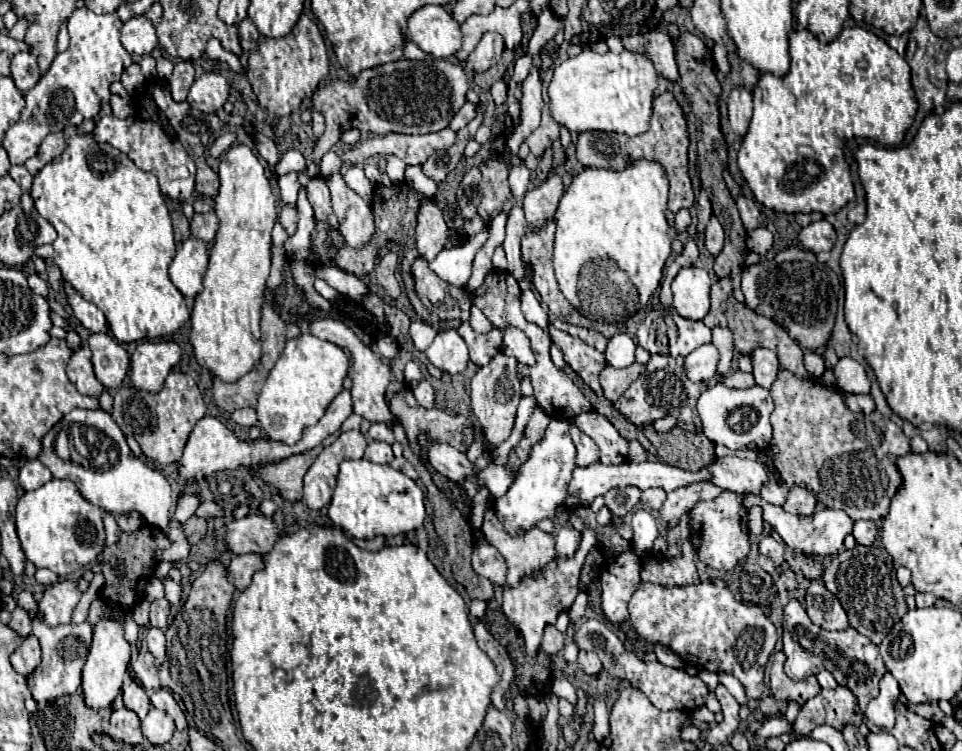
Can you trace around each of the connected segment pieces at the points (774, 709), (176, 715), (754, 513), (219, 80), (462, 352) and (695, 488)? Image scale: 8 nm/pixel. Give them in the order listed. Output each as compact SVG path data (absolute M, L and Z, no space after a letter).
M766 696L764 700L760 700L760 710L762 710L762 714L766 714L766 718L770 718L770 716L782 712L782 706L780 704L782 702L776 702L772 696Z
M162 688L153 693L149 698L155 708L164 708L164 711L174 718L176 726L186 726L186 718L182 714L182 710L178 708L178 704L176 704L176 700L170 690Z
M752 506L748 512L748 528L750 534L760 536L764 532L764 520L762 520L762 508L760 506Z
M204 72L188 92L188 104L200 112L216 112L228 98L228 82L220 72Z
M442 330L436 334L434 342L426 350L428 360L448 372L448 374L458 374L463 372L468 364L468 348L462 336L458 336L456 330Z
M692 482L668 493L664 506L660 508L660 520L663 521L665 529L670 530L678 526L684 512L690 510L698 500L712 500L720 492L722 490L710 482Z

